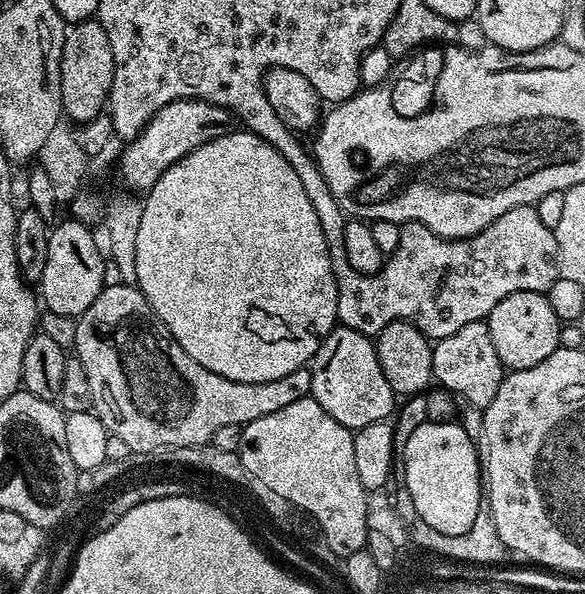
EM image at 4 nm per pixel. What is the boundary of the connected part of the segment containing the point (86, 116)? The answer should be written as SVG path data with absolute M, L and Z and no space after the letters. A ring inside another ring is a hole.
M98 20L76 22L65 36L65 48L61 52L61 100L63 113L75 124L93 120L104 113L113 84L113 48L109 48L109 36Z

